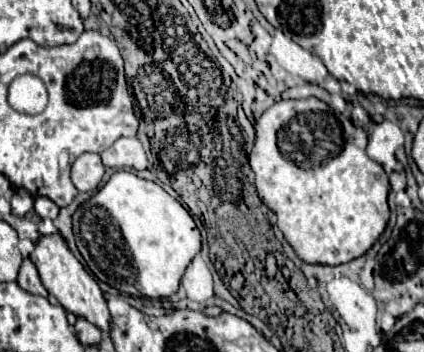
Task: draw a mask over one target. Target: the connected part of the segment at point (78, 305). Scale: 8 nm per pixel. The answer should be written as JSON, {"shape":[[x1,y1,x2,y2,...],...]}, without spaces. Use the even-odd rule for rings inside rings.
{"shape":[[59,233,41,237,35,243,35,251,31,253,31,261,35,263,39,277,45,285,45,289,49,291,49,295,53,295,67,313,73,313,75,317,87,319,103,333,111,331,111,313,107,309,107,301,103,297,103,291,99,289,97,281,85,271,85,267,77,261,77,257,69,251,65,239]]}

